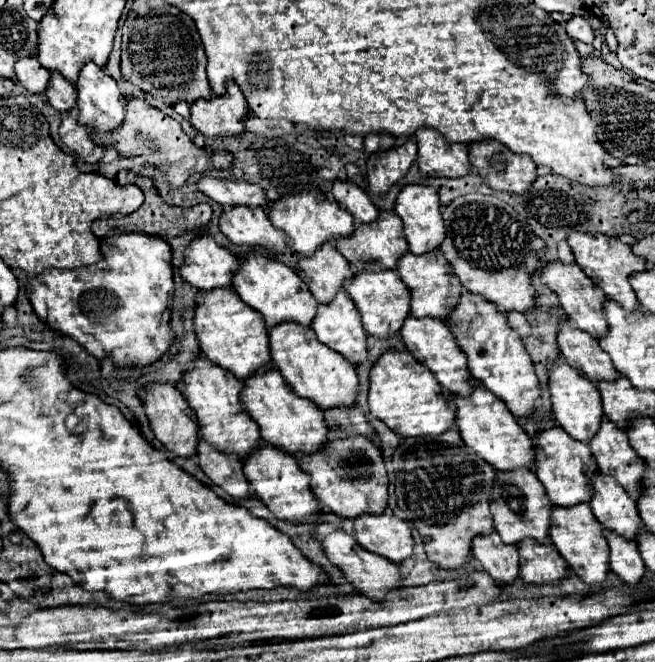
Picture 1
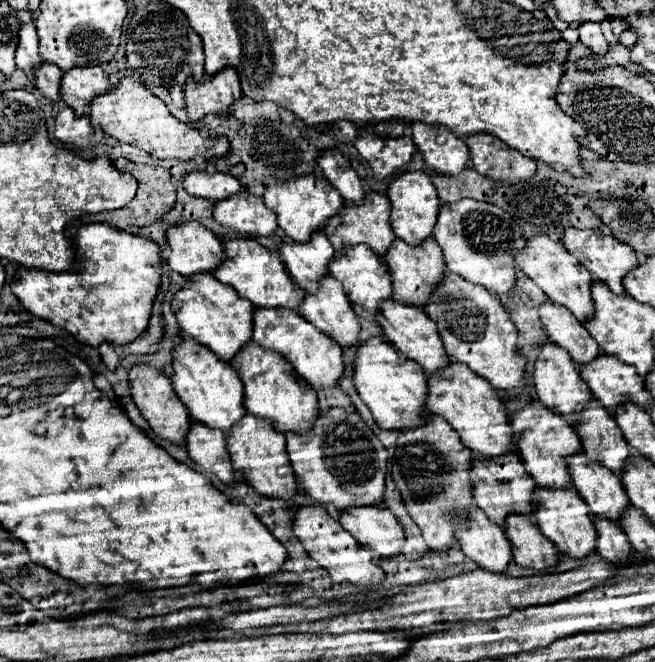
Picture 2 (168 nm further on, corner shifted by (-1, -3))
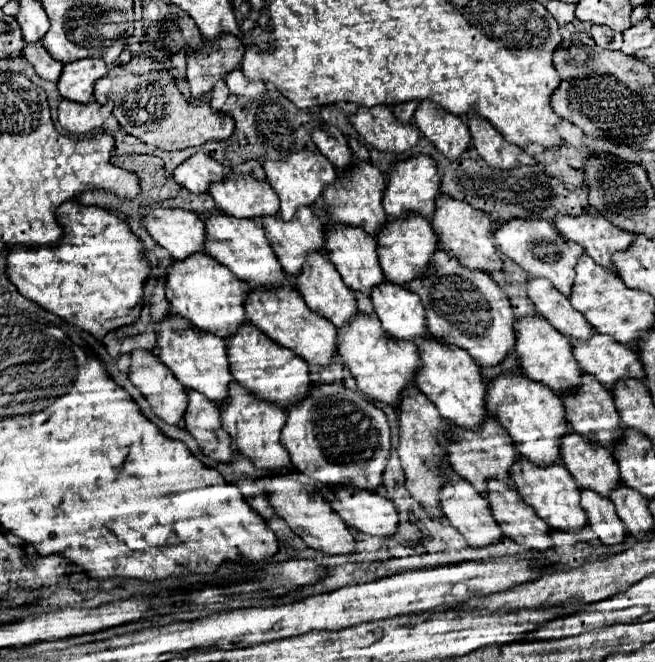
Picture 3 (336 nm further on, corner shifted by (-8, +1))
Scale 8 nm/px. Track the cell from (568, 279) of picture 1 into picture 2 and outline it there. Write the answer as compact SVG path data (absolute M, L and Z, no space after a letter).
M535 234L531 240L527 240L527 246L515 254L515 264L547 294L551 302L569 308L579 322L593 318L595 312L595 304L591 296L593 278L579 264L579 260L575 260L575 256L571 256L557 240L551 240L545 234Z

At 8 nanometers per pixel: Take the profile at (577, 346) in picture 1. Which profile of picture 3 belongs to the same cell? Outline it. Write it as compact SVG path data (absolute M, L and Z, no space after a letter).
M528 278L528 298L534 302L536 310L568 338L588 340L594 334L594 328L586 322L586 318L572 308L570 300L562 296L550 280Z

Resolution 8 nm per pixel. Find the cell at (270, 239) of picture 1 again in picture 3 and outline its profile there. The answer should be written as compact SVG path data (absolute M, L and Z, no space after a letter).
M228 174L226 180L210 184L208 192L212 194L216 206L234 218L262 218L278 214L278 196L266 180L256 180L252 174Z

